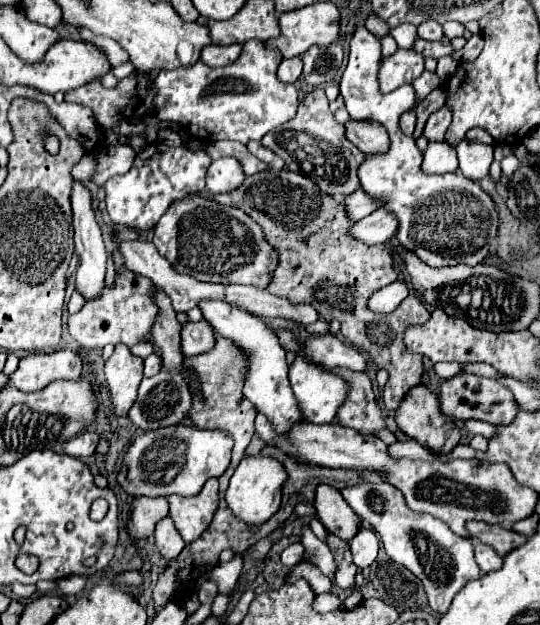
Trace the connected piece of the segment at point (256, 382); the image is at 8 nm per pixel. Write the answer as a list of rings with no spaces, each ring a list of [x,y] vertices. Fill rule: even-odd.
[[[202,300],[198,302],[198,308],[202,310],[204,320],[210,322],[210,326],[216,332],[220,332],[226,338],[232,338],[250,356],[250,370],[244,384],[244,396],[256,406],[258,412],[270,416],[276,434],[286,436],[292,430],[292,426],[302,420],[302,414],[298,414],[298,404],[290,390],[286,352],[278,344],[276,334],[270,330],[270,326],[262,322],[262,318],[240,310],[238,306],[230,306],[222,300]]]

